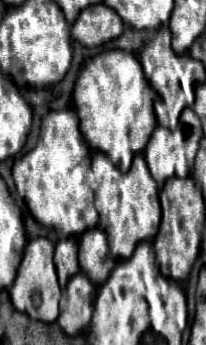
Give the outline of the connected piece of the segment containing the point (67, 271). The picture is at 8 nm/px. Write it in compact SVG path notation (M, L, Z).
M68 237L68 239L62 239L56 243L54 265L56 265L60 285L64 287L68 283L68 279L80 271L80 267L78 267L78 239L76 237Z

